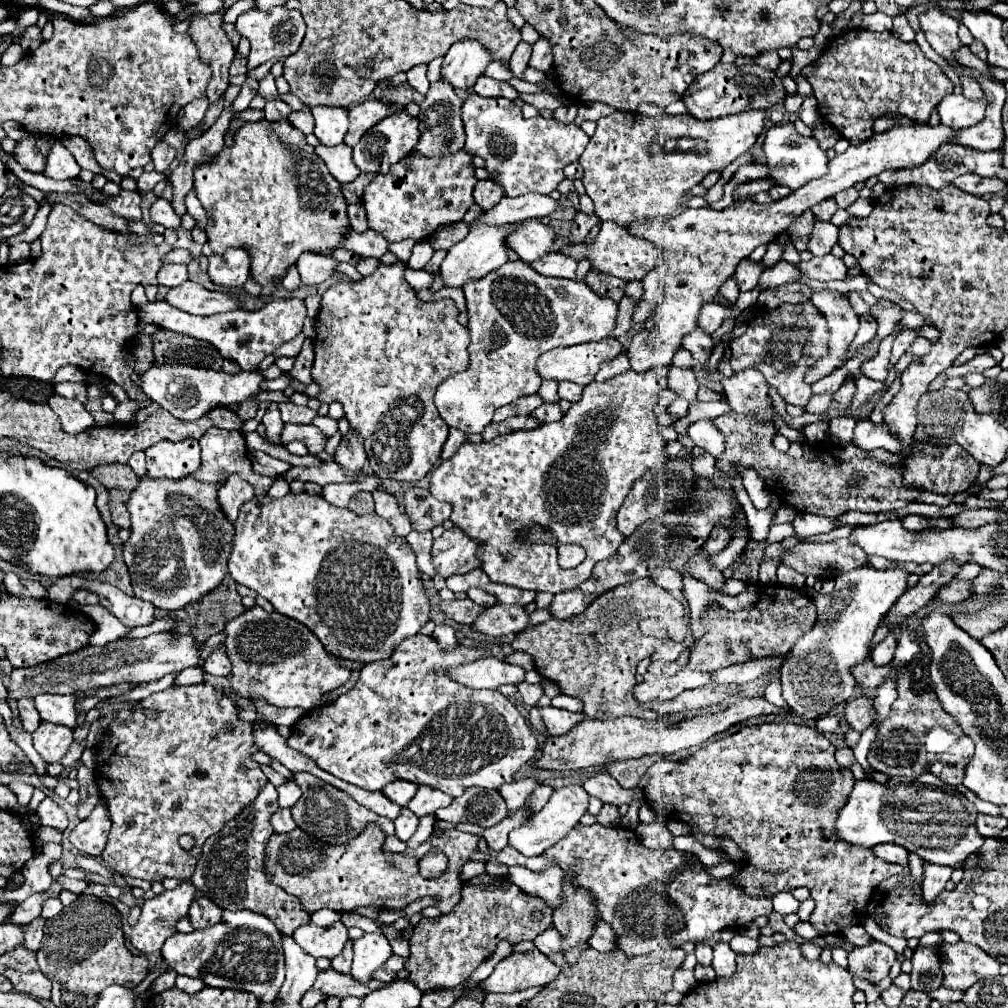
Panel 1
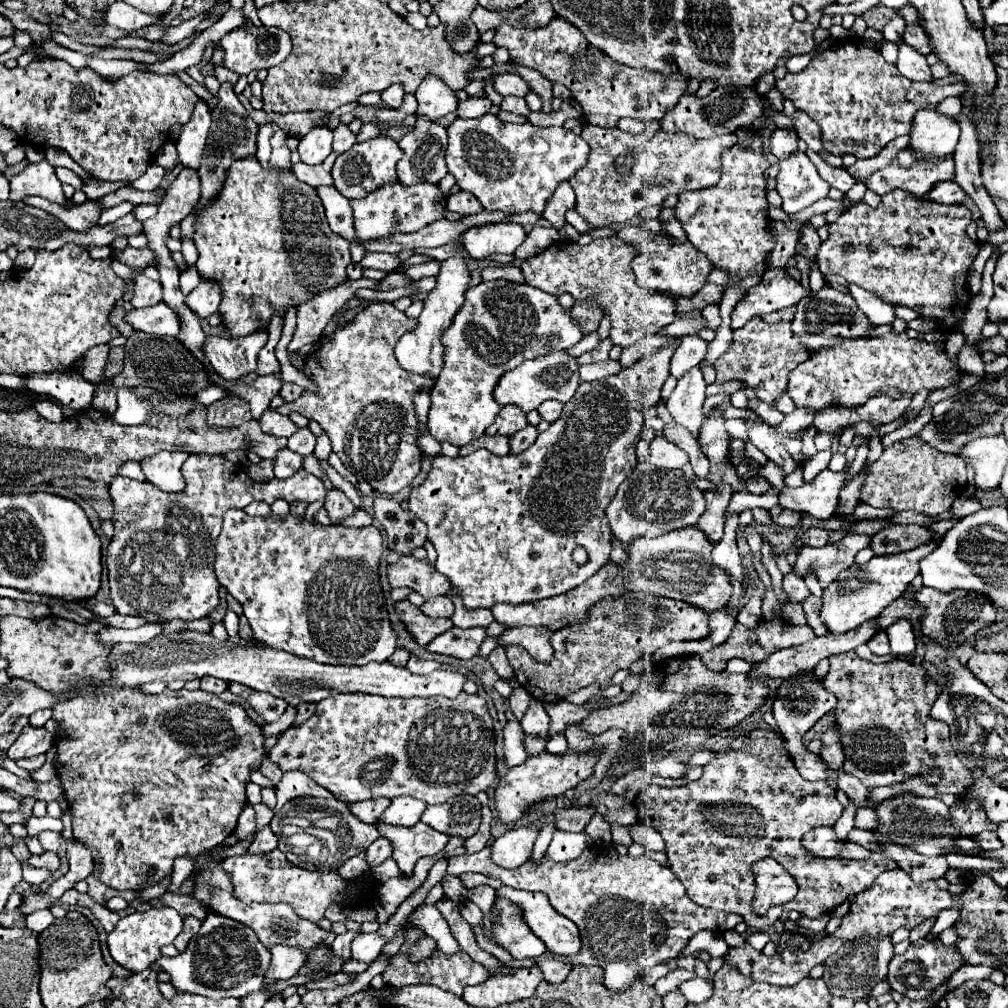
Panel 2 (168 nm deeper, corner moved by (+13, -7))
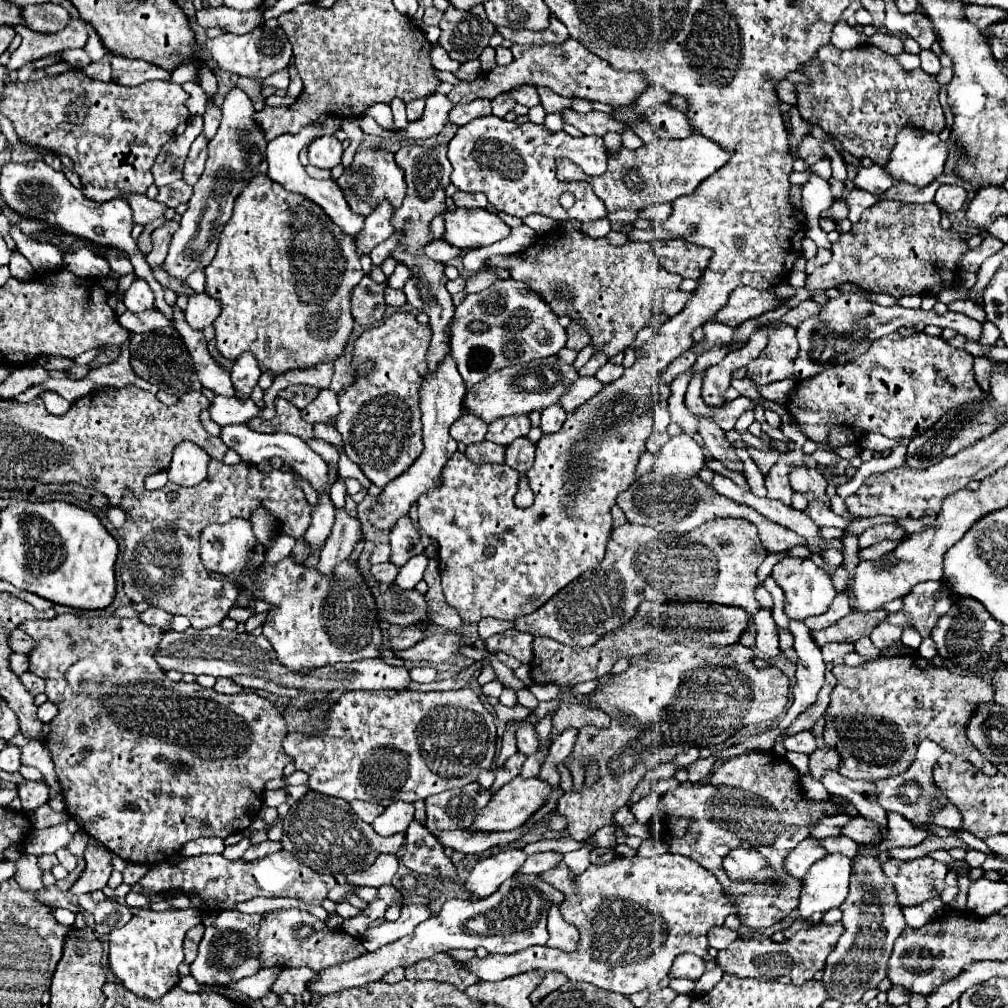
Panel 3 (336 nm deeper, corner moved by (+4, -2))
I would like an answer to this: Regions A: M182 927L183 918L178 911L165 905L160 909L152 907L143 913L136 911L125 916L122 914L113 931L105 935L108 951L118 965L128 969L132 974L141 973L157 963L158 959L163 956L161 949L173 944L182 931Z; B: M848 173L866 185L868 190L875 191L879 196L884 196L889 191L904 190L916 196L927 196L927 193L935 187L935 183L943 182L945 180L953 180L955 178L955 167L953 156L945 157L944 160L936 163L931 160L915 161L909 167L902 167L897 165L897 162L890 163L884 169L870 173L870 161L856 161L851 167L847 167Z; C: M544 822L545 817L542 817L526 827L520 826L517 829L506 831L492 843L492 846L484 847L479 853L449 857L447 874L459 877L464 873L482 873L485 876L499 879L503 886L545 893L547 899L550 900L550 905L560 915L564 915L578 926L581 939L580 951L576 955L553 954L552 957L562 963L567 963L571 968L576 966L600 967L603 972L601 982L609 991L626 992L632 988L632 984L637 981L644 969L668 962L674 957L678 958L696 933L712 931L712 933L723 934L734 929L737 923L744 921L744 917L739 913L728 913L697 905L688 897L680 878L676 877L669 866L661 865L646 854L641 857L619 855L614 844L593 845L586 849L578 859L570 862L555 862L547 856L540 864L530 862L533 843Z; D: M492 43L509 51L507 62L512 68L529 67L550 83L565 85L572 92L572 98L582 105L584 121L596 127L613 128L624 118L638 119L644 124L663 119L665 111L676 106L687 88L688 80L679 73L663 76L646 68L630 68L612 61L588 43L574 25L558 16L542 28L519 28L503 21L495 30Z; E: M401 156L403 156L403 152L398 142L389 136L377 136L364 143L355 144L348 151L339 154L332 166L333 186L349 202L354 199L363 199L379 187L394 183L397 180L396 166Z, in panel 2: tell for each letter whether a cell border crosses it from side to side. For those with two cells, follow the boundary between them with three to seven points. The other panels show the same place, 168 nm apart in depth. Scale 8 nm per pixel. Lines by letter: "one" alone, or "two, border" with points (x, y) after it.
A: one
B: one
C: two, border (491, 846), (490, 859), (496, 865), (504, 868), (514, 868), (529, 860)
D: one
E: one

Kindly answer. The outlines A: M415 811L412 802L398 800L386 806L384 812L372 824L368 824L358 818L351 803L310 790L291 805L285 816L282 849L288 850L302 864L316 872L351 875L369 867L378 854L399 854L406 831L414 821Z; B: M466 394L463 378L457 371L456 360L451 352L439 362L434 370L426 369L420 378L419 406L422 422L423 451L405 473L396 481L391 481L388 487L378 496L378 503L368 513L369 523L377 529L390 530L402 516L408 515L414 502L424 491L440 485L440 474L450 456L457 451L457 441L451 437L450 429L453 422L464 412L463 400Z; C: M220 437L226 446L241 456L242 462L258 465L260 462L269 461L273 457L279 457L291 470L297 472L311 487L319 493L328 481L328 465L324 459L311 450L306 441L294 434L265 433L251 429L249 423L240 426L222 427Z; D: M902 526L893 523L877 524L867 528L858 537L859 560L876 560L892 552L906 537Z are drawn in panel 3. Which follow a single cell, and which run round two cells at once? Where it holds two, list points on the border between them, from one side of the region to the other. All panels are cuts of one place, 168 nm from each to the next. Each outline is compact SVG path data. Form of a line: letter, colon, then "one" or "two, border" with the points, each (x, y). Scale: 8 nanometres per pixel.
A: two, border (372, 824), (372, 827), (380, 835), (390, 835), (398, 831), (405, 833)
B: one
C: one
D: two, border (901, 539), (882, 539), (860, 549)

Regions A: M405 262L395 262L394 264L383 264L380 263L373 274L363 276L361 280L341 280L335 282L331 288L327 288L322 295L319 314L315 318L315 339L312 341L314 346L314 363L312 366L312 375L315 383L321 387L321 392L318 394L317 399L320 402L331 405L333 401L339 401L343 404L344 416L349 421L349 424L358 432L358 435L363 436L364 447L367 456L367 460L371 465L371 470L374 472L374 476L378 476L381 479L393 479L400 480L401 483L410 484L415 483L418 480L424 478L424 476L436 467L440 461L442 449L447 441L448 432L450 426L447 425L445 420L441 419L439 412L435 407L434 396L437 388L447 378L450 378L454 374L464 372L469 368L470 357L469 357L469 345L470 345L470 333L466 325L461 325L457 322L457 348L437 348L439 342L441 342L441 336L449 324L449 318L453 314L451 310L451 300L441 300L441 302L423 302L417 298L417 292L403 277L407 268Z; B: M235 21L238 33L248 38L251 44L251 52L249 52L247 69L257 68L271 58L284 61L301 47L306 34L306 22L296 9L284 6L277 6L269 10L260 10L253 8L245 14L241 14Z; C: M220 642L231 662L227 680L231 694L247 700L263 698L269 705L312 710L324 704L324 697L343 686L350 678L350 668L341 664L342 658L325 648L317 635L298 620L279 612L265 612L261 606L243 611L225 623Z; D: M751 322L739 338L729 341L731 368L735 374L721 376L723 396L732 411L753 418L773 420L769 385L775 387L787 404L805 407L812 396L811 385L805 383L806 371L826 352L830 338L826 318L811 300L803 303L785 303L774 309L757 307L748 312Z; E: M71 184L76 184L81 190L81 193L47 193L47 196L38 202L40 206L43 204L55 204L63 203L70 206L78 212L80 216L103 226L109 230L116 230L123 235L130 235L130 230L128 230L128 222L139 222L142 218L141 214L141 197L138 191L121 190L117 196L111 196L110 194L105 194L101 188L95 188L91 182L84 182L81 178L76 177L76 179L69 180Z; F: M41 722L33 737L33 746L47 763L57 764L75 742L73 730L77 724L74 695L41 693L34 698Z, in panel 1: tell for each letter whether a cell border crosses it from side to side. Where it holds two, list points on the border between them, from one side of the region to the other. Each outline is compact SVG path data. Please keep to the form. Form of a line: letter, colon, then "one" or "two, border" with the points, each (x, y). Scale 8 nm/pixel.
A: one
B: one
C: one
D: two, border (734, 372), (748, 367), (755, 368), (768, 385)
E: two, border (81, 194), (107, 207), (116, 215), (128, 221)
F: two, border (42, 721), (61, 723), (70, 728)

